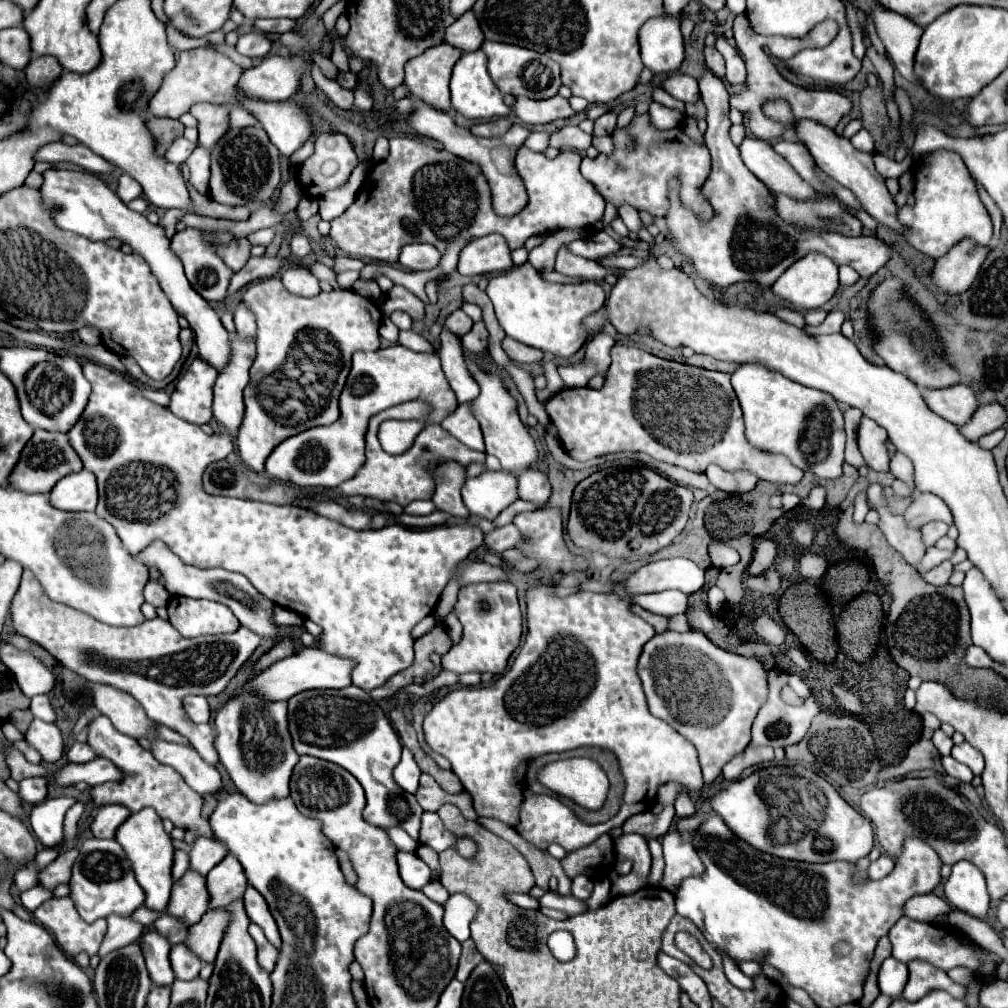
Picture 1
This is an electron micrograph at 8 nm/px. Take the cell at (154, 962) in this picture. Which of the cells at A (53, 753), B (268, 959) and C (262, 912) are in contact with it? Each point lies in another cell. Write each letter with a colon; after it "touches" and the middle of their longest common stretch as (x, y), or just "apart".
A: apart
B: apart
C: apart

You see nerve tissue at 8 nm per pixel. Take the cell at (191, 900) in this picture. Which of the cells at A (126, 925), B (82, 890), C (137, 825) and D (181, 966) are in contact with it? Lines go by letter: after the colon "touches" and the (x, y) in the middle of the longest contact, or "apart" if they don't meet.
A: apart
B: apart
C: touches (169, 896)
D: apart

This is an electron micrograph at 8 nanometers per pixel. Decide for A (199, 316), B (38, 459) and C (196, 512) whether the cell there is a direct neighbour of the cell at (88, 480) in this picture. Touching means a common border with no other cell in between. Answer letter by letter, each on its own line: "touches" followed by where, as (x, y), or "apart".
A: apart
B: touches (61, 479)
C: touches (96, 486)

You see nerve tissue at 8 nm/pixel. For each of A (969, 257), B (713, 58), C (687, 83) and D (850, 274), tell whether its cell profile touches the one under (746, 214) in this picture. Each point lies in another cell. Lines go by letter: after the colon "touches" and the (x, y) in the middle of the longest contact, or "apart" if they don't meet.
A: apart
B: touches (714, 73)
C: touches (698, 89)
D: touches (853, 268)

